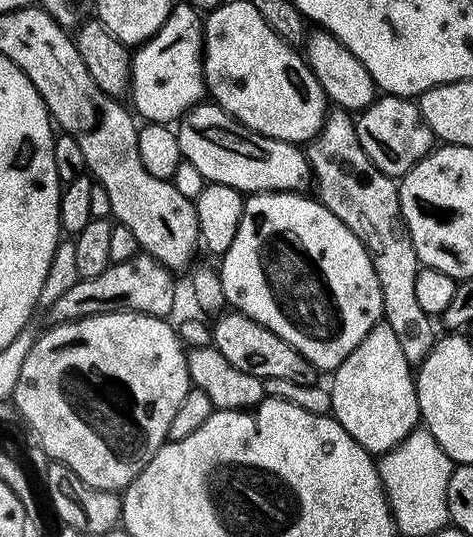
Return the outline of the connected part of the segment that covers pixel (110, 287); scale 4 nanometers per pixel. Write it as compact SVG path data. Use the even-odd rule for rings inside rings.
M140 252L127 262L117 262L107 266L105 272L101 272L101 276L80 278L77 284L73 284L73 288L69 288L69 292L61 292L61 296L57 296L57 300L50 303L49 310L51 310L52 318L50 321L55 324L71 322L77 321L79 318L95 317L98 314L117 313L119 311L143 313L151 317L166 319L170 310L175 306L175 282L171 278L174 278L172 271L161 265L150 254Z

